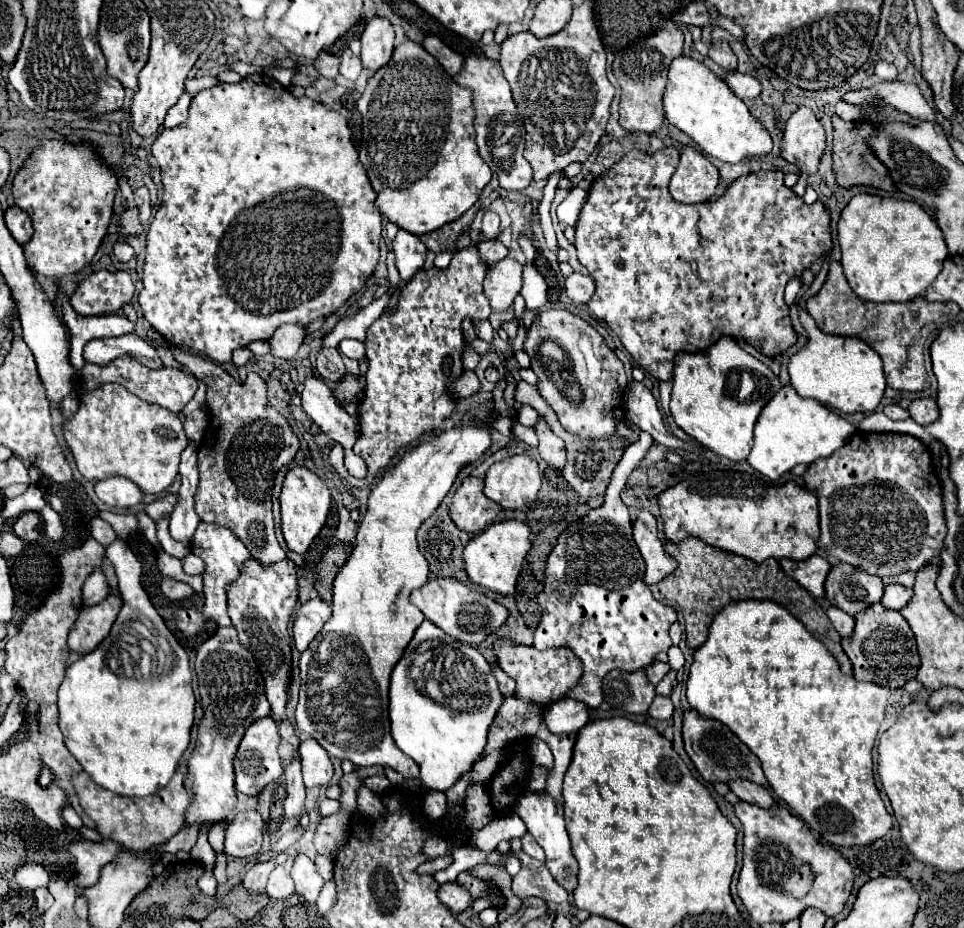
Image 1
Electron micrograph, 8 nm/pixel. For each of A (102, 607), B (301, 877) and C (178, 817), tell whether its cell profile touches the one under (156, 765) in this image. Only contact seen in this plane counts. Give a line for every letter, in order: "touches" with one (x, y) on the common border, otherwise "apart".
A: touches (111, 626)
B: apart
C: touches (126, 795)

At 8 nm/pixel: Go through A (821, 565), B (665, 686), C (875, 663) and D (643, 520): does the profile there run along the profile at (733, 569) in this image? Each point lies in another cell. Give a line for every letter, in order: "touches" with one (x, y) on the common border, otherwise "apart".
A: touches (795, 581)
B: apart
C: touches (846, 655)
D: touches (671, 557)

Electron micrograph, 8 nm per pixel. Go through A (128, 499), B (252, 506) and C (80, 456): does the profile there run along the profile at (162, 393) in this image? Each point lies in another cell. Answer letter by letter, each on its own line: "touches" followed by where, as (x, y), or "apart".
A: apart
B: touches (193, 375)
C: touches (130, 392)

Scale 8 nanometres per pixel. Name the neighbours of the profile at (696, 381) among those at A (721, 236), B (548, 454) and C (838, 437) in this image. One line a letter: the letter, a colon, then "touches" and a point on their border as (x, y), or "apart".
A: touches (697, 351)
B: apart
C: touches (757, 420)

